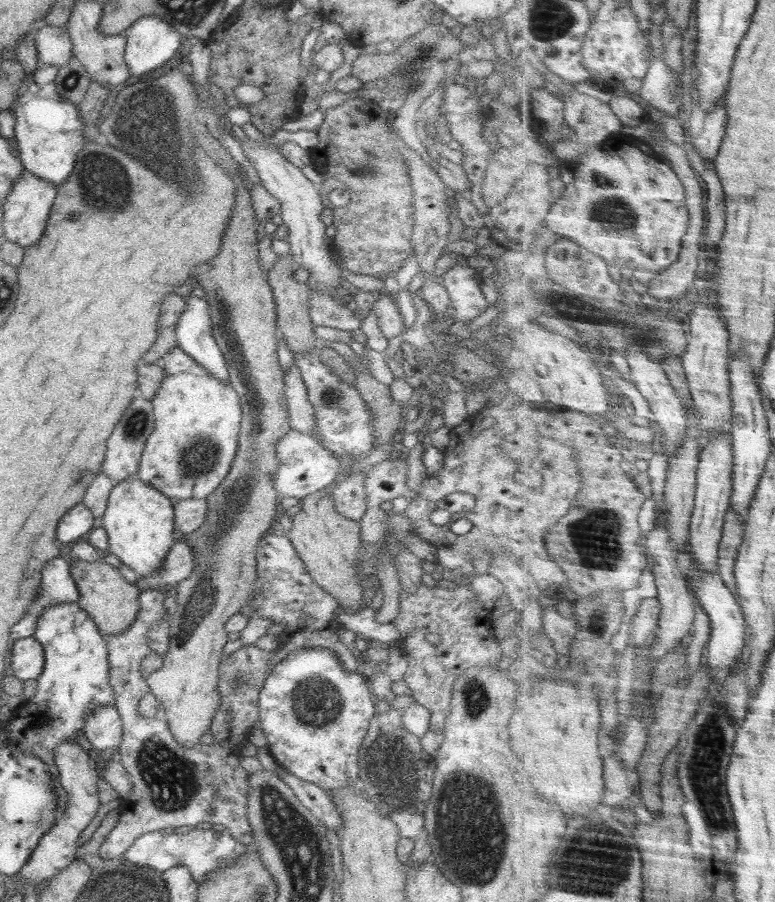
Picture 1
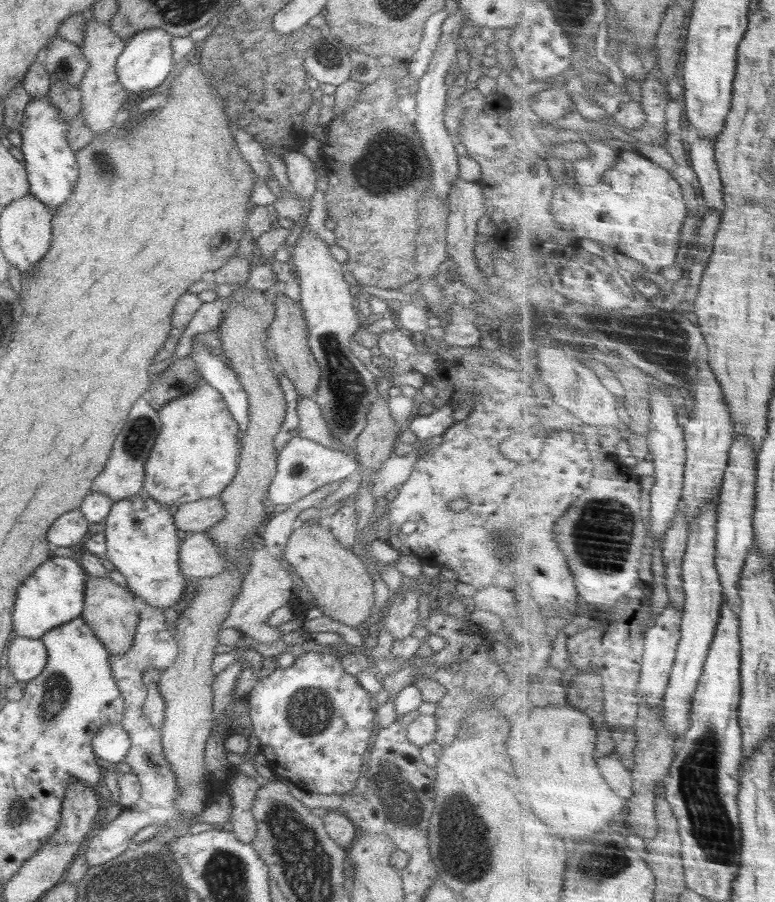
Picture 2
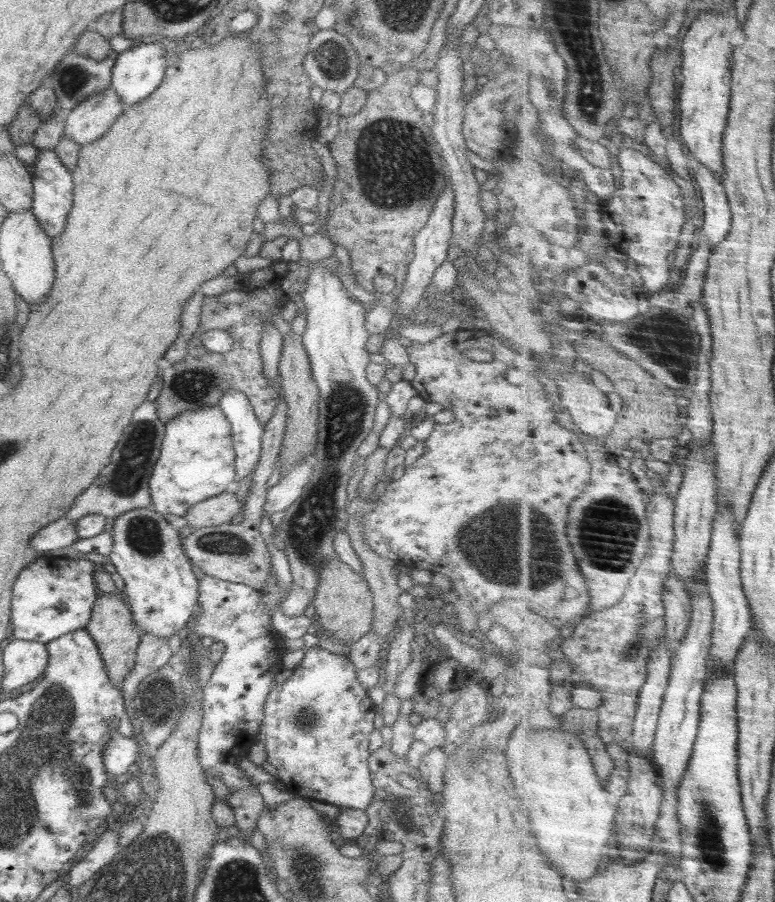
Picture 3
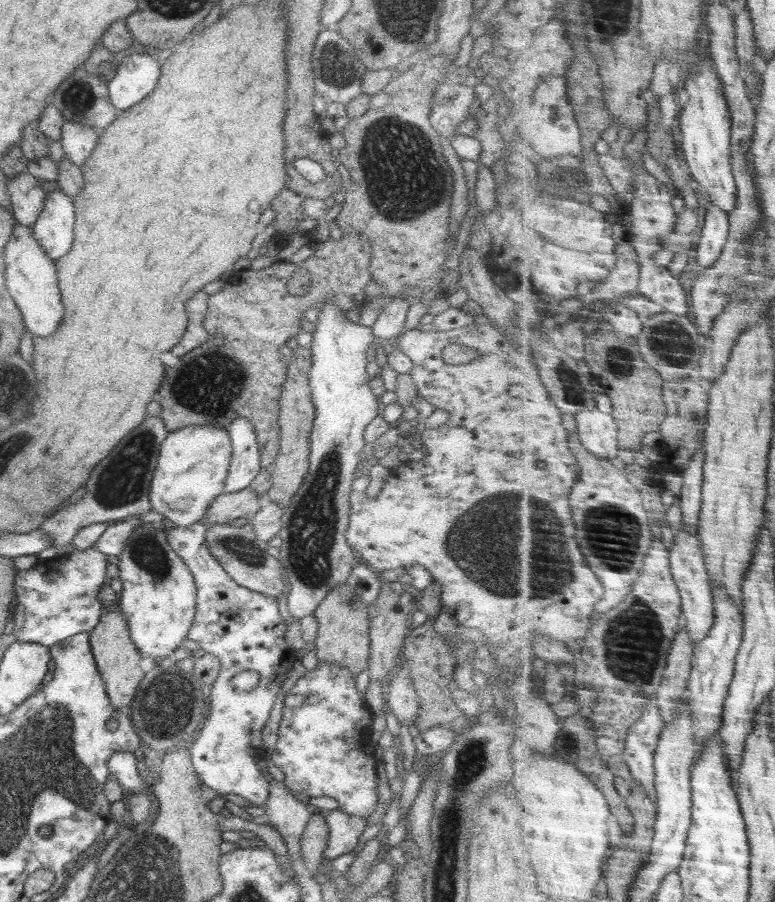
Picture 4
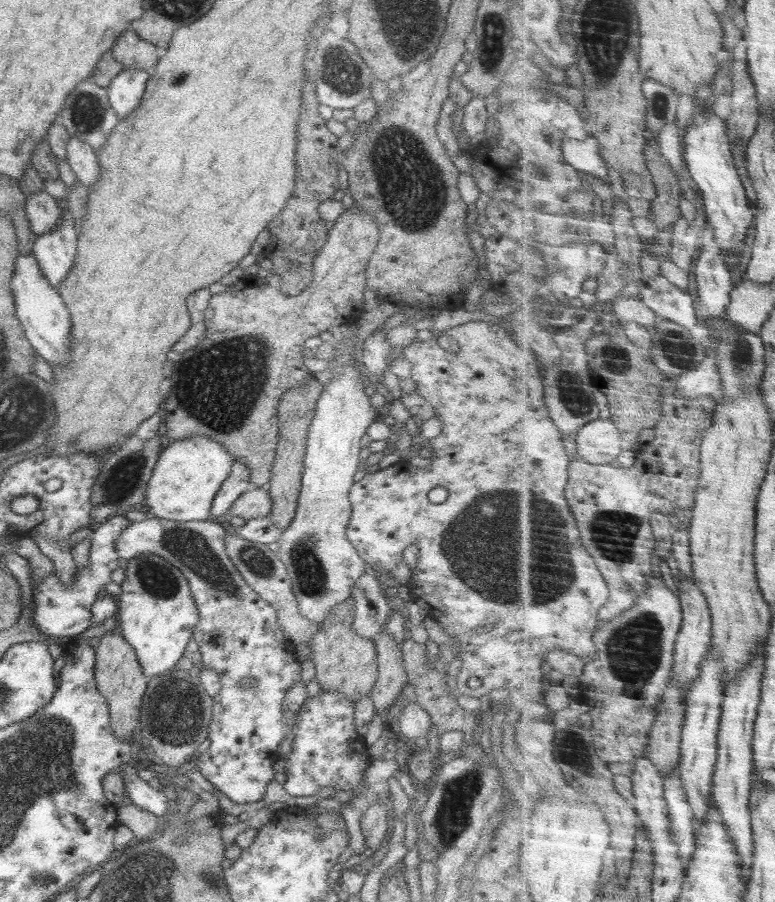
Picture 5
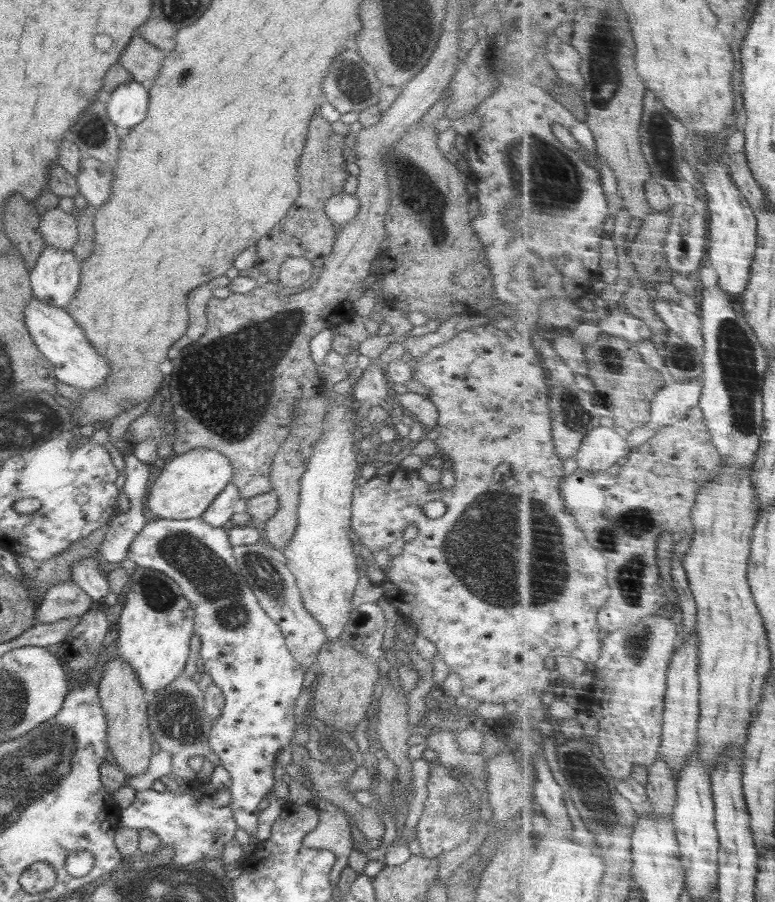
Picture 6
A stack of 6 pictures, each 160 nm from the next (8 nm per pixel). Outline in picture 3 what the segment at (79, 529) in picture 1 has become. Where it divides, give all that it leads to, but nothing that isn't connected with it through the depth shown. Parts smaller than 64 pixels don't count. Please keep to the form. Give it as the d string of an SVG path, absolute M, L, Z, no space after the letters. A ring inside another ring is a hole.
M60 517L58 520L47 524L33 536L31 545L37 552L48 552L48 550L58 550L74 544L79 538L77 537L75 522L68 517Z

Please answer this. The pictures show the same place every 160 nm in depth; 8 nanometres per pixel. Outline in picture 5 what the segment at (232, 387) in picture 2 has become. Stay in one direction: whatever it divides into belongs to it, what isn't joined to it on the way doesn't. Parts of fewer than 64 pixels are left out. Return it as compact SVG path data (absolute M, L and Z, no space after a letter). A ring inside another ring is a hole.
M240 461L233 462L231 473L222 483L220 490L218 490L214 497L213 505L211 506L211 520L227 514L229 508L236 502L241 494L254 488L251 484L250 473L247 466Z

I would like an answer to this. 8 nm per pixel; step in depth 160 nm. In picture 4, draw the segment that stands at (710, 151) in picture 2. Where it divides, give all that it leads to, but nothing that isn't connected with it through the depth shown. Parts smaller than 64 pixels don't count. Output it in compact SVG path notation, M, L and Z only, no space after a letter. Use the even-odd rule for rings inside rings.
M711 203L707 210L707 221L703 228L698 252L700 271L712 268L722 256L727 242L730 240L730 213Z

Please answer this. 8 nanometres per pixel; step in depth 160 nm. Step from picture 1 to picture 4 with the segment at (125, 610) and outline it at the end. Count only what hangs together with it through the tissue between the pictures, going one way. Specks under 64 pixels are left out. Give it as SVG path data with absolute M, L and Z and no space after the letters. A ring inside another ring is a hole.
M118 609L107 610L100 617L99 623L89 633L89 642L94 662L98 672L100 672L100 678L102 678L106 687L110 706L114 710L118 710L118 712L130 712L136 689L145 673L139 665L143 656L138 652L132 640L130 640L128 623Z

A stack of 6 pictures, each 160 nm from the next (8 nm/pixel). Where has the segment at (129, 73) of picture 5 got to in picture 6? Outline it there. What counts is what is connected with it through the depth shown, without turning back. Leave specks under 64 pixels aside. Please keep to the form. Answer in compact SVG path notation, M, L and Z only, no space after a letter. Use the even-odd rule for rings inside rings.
M134 80L118 85L105 105L109 119L119 131L133 129L146 118L149 105L147 86Z

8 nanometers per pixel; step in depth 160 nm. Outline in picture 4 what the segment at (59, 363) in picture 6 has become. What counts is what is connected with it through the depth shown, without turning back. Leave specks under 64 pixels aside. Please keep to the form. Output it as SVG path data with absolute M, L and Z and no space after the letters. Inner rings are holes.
M17 223L11 239L6 243L3 259L6 288L22 313L25 327L34 336L42 336L42 338L50 336L58 328L64 316L64 306L62 306L59 290L58 267L55 262L34 239L31 228L28 228L28 225Z

